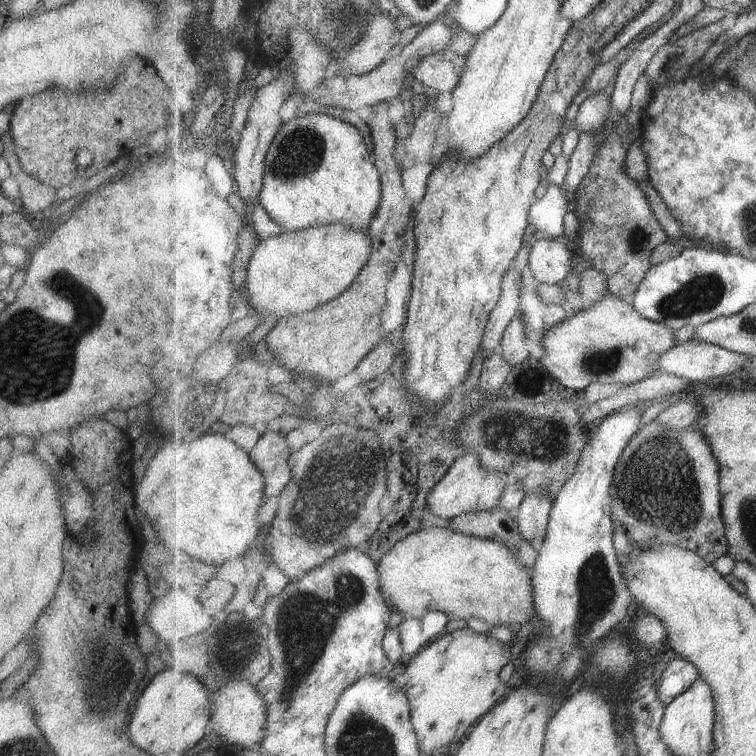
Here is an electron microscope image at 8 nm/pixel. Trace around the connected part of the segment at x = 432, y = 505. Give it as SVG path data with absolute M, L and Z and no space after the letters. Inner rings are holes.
M475 451L459 457L451 465L450 471L433 487L431 494L428 494L429 512L452 520L463 513L491 511L497 507L509 485L509 476L504 472L488 471L480 462L480 456Z

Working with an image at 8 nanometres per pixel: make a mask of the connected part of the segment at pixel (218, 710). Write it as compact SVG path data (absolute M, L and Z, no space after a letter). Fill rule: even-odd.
M233 681L223 685L213 696L212 728L216 730L229 744L239 744L243 749L259 746L266 735L268 711L270 704L258 691L258 688L248 682Z

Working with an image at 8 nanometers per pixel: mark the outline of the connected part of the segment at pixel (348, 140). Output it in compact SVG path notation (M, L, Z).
M322 111L307 113L283 124L270 146L260 204L285 231L333 223L365 231L382 204L382 174L359 127Z

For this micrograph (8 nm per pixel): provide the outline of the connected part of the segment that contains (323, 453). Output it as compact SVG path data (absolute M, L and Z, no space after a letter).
M332 421L323 427L318 438L296 451L290 447L286 435L267 431L262 434L250 455L266 476L266 497L279 496L275 518L265 529L269 533L267 548L270 564L277 563L290 580L306 575L307 571L347 549L367 543L377 532L383 520L379 504L387 494L389 472L381 450L381 440L373 430Z

